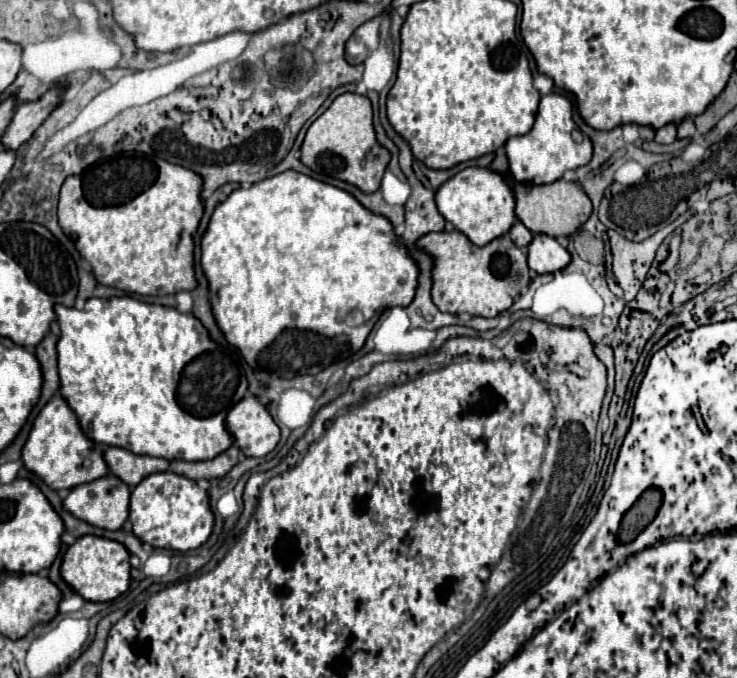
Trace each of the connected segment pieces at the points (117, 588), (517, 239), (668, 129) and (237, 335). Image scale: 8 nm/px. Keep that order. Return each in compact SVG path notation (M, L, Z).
M85 535L79 537L63 555L61 575L63 579L87 601L113 601L129 589L131 581L131 553L129 549L113 539Z
M515 223L513 227L511 227L511 231L509 231L509 237L513 239L513 243L517 243L519 247L529 247L529 243L531 243L531 239L533 239L533 233L523 225L523 223Z
M665 125L655 133L655 141L663 143L663 145L669 145L669 143L675 141L675 135L677 135L677 127L675 125Z
M285 171L281 175L263 179L251 185L249 189L235 189L227 197L227 201L217 205L209 221L209 227L201 239L201 265L209 279L213 313L215 313L217 325L225 333L225 339L241 351L245 361L255 371L267 371L283 379L293 379L299 375L317 375L319 371L323 371L325 367L333 363L353 359L351 355L363 349L379 315L389 307L407 307L407 303L415 299L415 287L419 285L419 267L415 259L409 257L409 249L403 247L403 241L397 239L395 229L387 217L369 211L351 193L339 187L327 185L323 181L317 181L313 177L307 177L303 173L297 173L297 171Z

